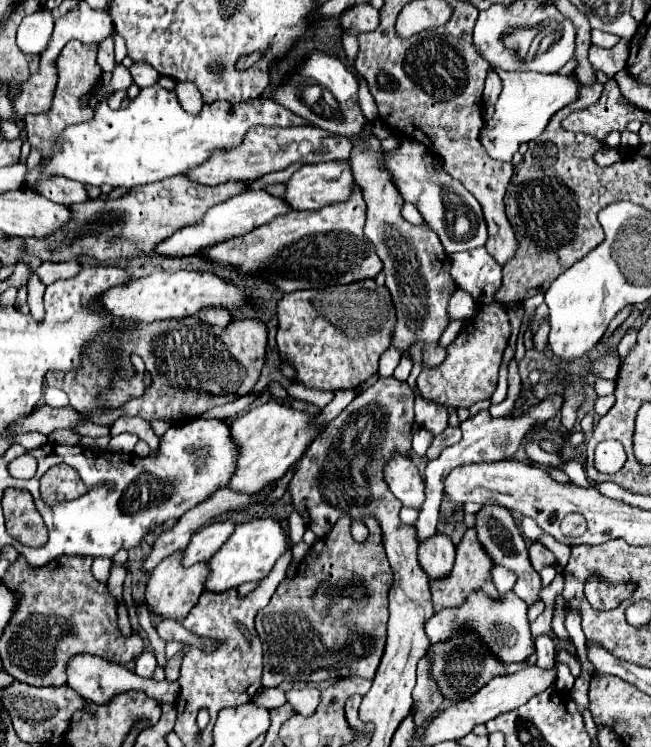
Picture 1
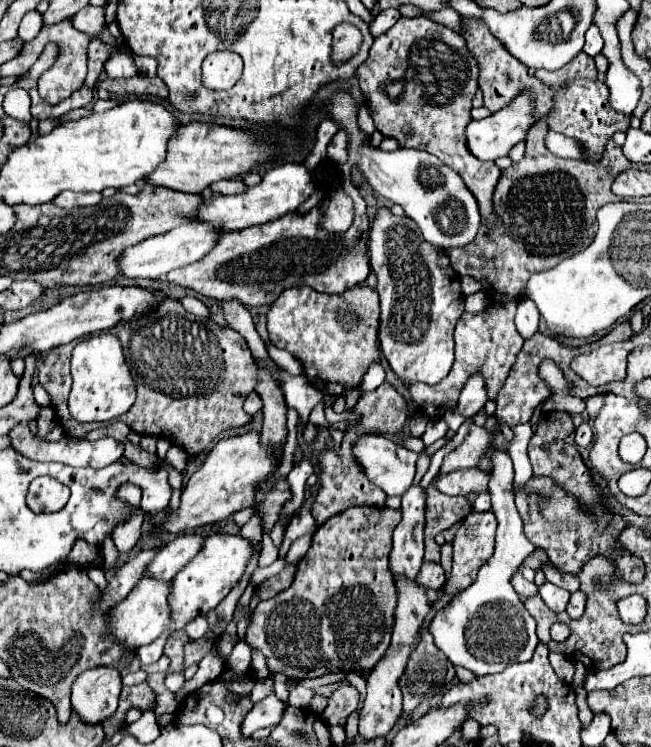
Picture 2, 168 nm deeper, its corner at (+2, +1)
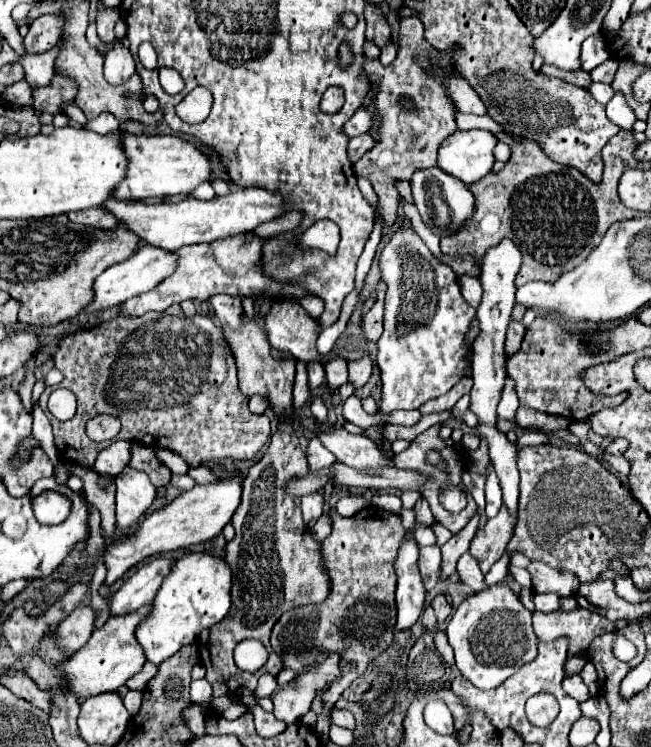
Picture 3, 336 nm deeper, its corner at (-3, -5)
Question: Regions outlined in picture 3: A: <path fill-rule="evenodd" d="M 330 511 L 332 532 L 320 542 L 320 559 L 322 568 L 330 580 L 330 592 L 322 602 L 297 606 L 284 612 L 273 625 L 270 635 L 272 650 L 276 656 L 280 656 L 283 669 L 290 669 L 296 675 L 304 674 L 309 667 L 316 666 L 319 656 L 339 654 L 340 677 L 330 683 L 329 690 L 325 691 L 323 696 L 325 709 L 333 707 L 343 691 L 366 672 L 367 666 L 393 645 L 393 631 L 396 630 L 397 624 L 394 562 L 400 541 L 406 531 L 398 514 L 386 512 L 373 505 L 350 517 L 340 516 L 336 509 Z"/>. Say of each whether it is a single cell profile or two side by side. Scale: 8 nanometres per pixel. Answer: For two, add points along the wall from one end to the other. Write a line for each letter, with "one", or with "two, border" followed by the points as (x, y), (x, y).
A: one

